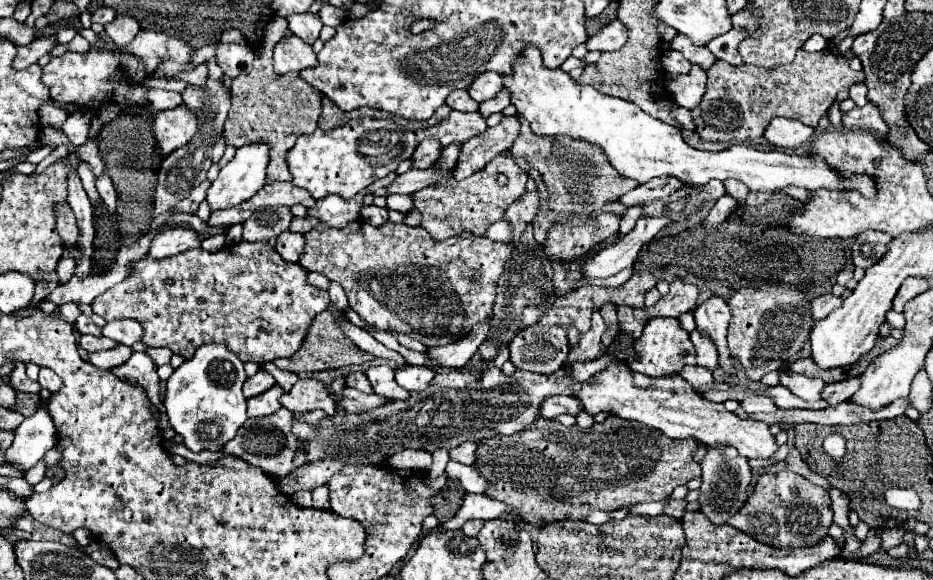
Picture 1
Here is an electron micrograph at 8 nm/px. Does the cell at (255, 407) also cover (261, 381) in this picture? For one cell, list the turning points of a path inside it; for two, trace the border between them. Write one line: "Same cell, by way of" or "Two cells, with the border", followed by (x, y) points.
Two cells, with the border (247, 399), (259, 396), (260, 394), (266, 392), (266, 390), (272, 388), (274, 384), (277, 384)

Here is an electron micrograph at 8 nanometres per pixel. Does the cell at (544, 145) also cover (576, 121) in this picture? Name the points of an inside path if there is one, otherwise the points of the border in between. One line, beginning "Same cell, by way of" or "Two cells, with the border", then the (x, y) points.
Two cells, with the border (519, 115), (527, 120), (534, 134), (542, 136), (568, 135), (572, 138), (587, 140), (587, 143), (595, 144), (595, 147), (600, 147), (603, 151)

